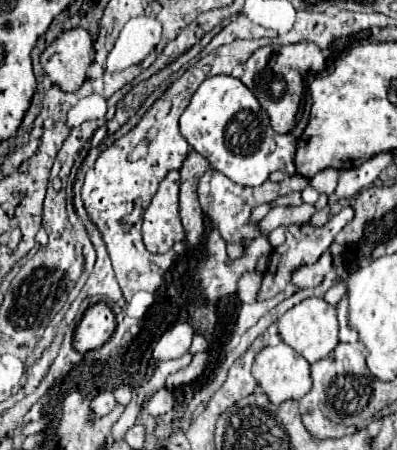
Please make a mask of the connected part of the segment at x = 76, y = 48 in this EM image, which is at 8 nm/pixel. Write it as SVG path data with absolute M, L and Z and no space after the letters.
M82 27L64 31L40 55L44 73L64 91L76 91L86 81L86 69L92 61L92 37Z

